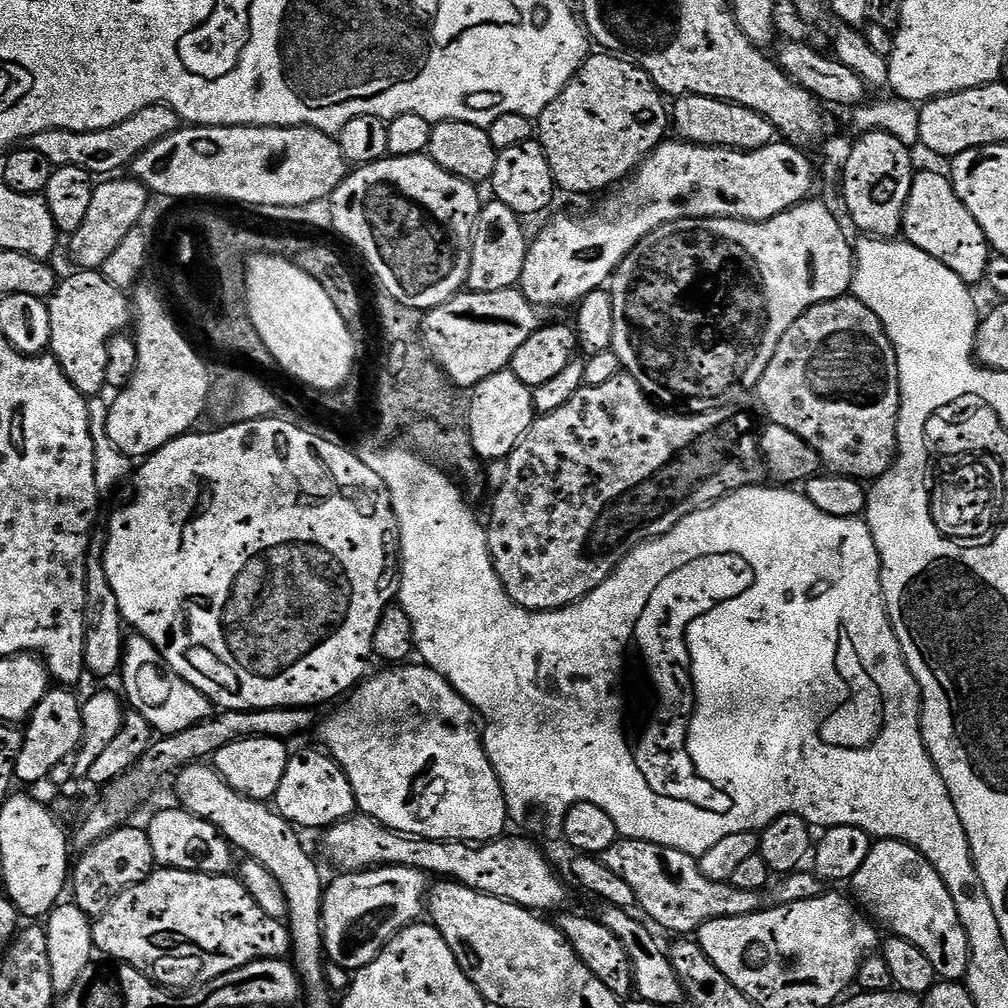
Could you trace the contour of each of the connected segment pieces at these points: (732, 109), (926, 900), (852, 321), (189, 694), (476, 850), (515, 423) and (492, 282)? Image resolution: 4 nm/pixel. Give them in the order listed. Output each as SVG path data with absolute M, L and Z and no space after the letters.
M681 96L673 104L676 105L671 105L670 120L674 125L674 132L676 128L675 135L690 144L753 152L773 143L778 136L775 126L767 118L746 106L705 96Z
M882 840L873 843L870 854L866 854L866 862L854 874L850 887L856 891L855 899L864 903L863 911L873 921L885 920L888 932L909 940L926 958L930 958L930 966L934 966L940 980L963 981L968 974L968 939L966 930L962 930L962 922L958 918L958 910L954 910L954 898L950 898L950 890L942 878L938 878L938 870L930 866L930 862L918 850L914 850L901 840Z
M851 294L824 300L803 312L782 334L770 366L754 389L771 423L786 426L820 455L821 465L837 476L872 482L892 467L898 455L896 427L900 417L900 379L896 351L878 318Z
M132 634L124 642L122 677L124 692L131 711L142 714L153 733L161 737L176 735L206 722L214 715L214 705L206 694L202 694L186 678L182 678L162 658L162 654L144 636Z
M363 814L350 816L347 820L332 825L323 836L325 854L344 872L362 872L377 866L417 868L429 877L455 880L456 883L464 884L476 892L509 900L511 904L535 910L540 914L548 914L544 912L550 911L551 908L560 908L568 900L568 888L560 881L559 874L552 869L551 862L544 857L543 850L520 836L508 834L498 840L489 840L487 844L469 844L463 840L423 840L421 836L401 836L400 833Z
M510 370L486 378L476 385L474 395L468 404L468 429L474 442L474 450L481 461L503 461L518 446L518 442L530 430L538 413L532 405L532 389L527 388Z
M495 198L481 207L472 239L472 257L468 271L467 287L474 292L493 292L515 288L522 278L522 266L526 266L526 254L530 236L524 233L525 221L510 206Z

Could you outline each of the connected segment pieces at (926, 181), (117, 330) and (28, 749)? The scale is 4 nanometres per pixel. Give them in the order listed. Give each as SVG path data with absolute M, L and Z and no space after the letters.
M917 171L912 178L910 198L904 211L903 239L918 246L930 258L938 258L942 266L950 266L965 284L976 286L988 275L990 245L982 226L974 222L974 214L966 210L962 198L954 190L951 179L940 172Z
M76 270L73 276L68 276L59 281L56 285L55 292L52 293L50 299L47 301L48 313L50 314L50 352L56 357L58 363L62 366L62 370L66 374L66 378L70 378L70 382L76 389L83 394L85 398L96 398L101 395L100 391L105 391L106 385L104 379L106 378L106 358L108 357L108 344L114 336L119 336L125 331L124 328L133 323L134 320L134 304L131 299L116 285L112 285L103 275L100 270L97 271L83 271Z
M64 686L53 687L38 702L34 714L26 721L22 735L24 744L16 759L15 779L24 784L36 784L39 780L47 781L51 777L54 766L62 762L62 758L73 755L84 737L82 722L82 700L76 697L75 691Z

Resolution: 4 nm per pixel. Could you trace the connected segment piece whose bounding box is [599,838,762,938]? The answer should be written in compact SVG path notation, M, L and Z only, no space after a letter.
M617 839L608 849L599 853L600 861L618 878L634 889L639 911L644 911L656 924L668 932L677 932L680 938L699 933L700 928L718 918L738 918L761 911L761 893L738 890L732 883L723 884L706 878L697 857L670 846L658 846L645 840Z

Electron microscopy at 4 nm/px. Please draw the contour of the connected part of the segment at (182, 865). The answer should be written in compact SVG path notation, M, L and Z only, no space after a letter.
M179 806L171 807L165 812L158 813L149 824L146 824L157 865L187 872L201 872L207 876L229 875L233 871L234 849L225 840L224 835L210 822L184 811Z

